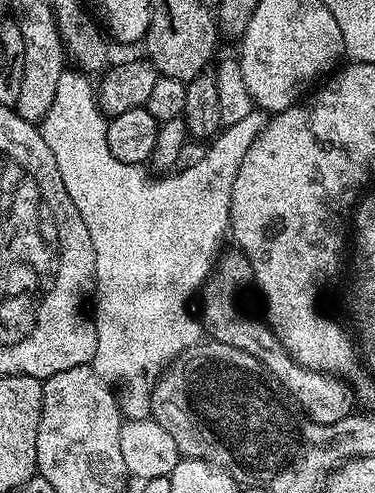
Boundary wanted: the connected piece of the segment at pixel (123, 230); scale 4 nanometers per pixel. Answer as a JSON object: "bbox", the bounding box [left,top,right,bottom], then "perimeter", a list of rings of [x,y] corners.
{"bbox":[39,68,267,420],"perimeter":[[[71,68],[66,69],[66,71],[59,76],[58,88],[55,89],[55,99],[51,102],[51,107],[43,120],[40,121],[39,127],[42,138],[47,146],[51,148],[51,152],[55,154],[59,174],[62,175],[63,186],[66,187],[67,194],[71,197],[71,202],[75,202],[75,210],[79,210],[79,218],[83,218],[83,226],[87,226],[87,234],[91,234],[91,246],[95,246],[95,274],[97,275],[97,279],[95,281],[95,295],[91,300],[91,319],[97,331],[97,341],[95,342],[95,354],[91,361],[92,368],[95,374],[103,381],[114,382],[113,380],[121,380],[121,384],[125,389],[119,392],[119,403],[124,415],[131,420],[143,420],[150,415],[149,398],[153,394],[153,386],[156,384],[158,376],[166,371],[174,361],[184,357],[186,353],[202,343],[203,325],[194,313],[193,316],[189,313],[189,303],[191,303],[192,300],[194,303],[195,297],[200,293],[201,288],[213,272],[223,251],[223,245],[221,245],[221,243],[227,240],[227,233],[229,232],[231,186],[235,182],[235,174],[239,174],[239,166],[243,162],[243,154],[247,154],[251,142],[255,142],[258,134],[265,131],[267,116],[264,111],[255,110],[251,114],[247,114],[247,118],[243,118],[240,122],[222,127],[212,143],[206,147],[200,163],[196,163],[195,166],[188,167],[181,171],[174,170],[168,174],[161,174],[153,178],[157,180],[149,180],[150,173],[148,171],[145,173],[144,171],[146,169],[142,167],[142,165],[124,164],[111,154],[111,150],[108,149],[107,145],[106,126],[108,119],[97,102],[94,83],[90,83],[88,80],[90,79],[84,73]]]}

